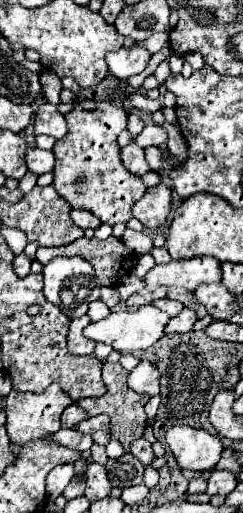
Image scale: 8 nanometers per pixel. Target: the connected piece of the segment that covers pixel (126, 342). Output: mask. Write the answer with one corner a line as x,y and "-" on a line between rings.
141,306
135,312
111,312
99,322
91,322
83,334
95,342
105,342
121,354
131,354
153,346
161,336
169,316
155,306

